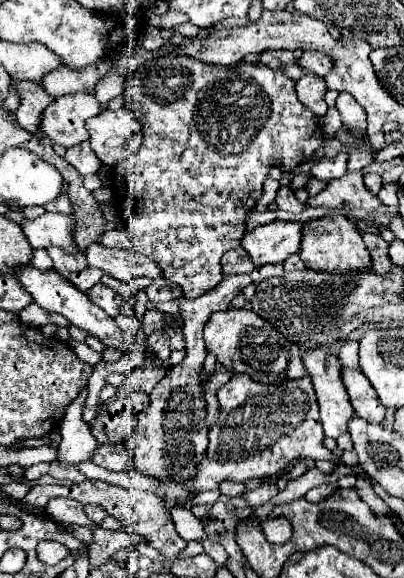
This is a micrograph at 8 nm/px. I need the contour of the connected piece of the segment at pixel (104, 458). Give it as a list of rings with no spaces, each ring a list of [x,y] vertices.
[[[102,444],[94,450],[92,460],[94,460],[94,464],[98,464],[106,470],[122,472],[122,470],[130,468],[132,452],[128,452],[128,448],[124,444]]]

